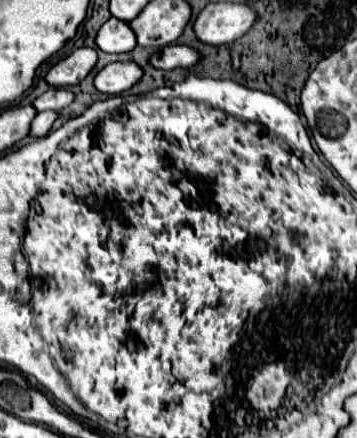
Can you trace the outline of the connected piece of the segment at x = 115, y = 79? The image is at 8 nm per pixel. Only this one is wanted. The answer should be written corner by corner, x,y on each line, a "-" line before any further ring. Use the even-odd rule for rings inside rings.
112,62
96,74
94,86
106,94
120,94
130,90
142,74
144,72
136,62

